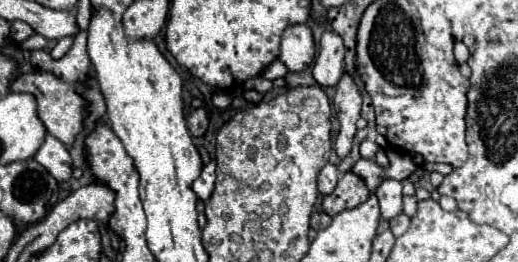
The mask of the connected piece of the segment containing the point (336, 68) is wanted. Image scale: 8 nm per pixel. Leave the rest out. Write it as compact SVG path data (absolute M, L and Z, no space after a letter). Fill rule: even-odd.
M325 31L321 37L321 51L313 65L313 77L321 87L333 87L343 75L343 39L333 33Z

